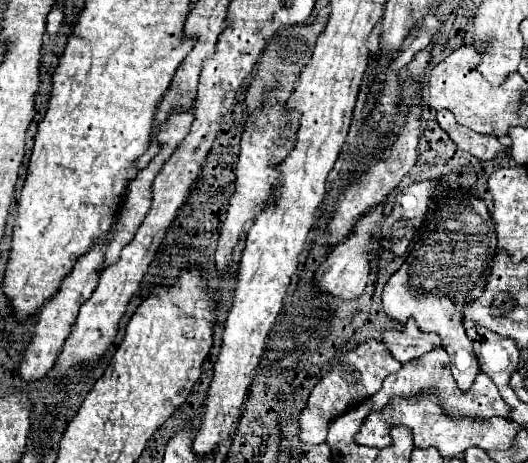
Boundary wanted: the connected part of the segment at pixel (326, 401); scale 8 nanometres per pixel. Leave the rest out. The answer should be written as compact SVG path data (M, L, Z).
M367 340L367 342L359 344L355 350L347 352L339 360L339 364L313 388L313 392L309 396L309 402L307 402L307 408L299 416L299 424L301 424L299 438L307 446L323 444L325 438L327 438L327 428L335 420L335 416L341 416L341 414L349 412L351 408L355 408L357 404L367 400L369 396L379 392L383 380L389 374L401 370L401 366L403 364L393 358L389 348L383 342L377 342L377 340Z

